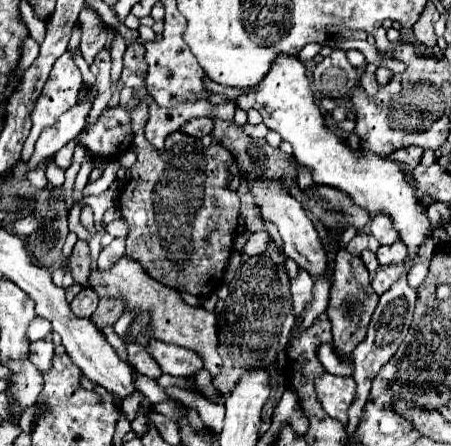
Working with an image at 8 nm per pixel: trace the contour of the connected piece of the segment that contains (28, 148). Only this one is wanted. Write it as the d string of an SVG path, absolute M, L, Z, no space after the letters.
M68 51L56 60L53 67L50 71L50 83L46 83L42 89L44 99L38 97L34 103L32 129L28 139L24 141L24 149L20 155L24 163L34 153L34 143L38 141L38 135L46 127L54 125L56 119L78 101L78 93L82 89L81 72Z

